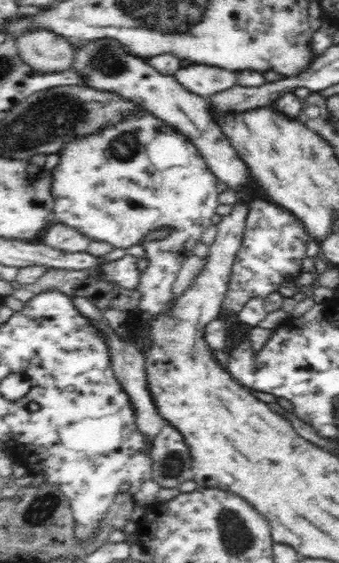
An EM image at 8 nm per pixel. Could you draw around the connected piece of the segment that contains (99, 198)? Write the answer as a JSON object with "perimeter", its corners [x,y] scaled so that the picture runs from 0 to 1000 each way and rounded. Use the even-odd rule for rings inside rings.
{"perimeter":[[[416,197],[413,201],[381,199],[381,204],[348,218],[319,220],[295,233],[251,240],[245,245],[209,247],[206,252],[198,252],[192,259],[186,259],[186,266],[180,266],[171,275],[177,281],[174,290],[150,302],[150,345],[159,352],[159,368],[153,369],[156,393],[198,398],[227,407],[239,416],[263,421],[263,426],[322,430],[336,440],[372,442],[404,432],[416,432],[416,435],[425,437],[428,456],[437,458],[440,467],[431,480],[422,481],[413,490],[413,504],[404,515],[419,524],[404,552],[413,552],[419,575],[434,575],[463,556],[475,556],[487,549],[493,538],[504,536],[504,531],[510,529],[510,520],[504,519],[510,515],[507,508],[519,499],[516,494],[534,476],[534,469],[540,469],[540,462],[546,462],[549,453],[563,451],[563,444],[575,440],[578,430],[593,425],[593,416],[599,416],[605,407],[625,398],[622,387],[628,387],[634,373],[640,373],[640,366],[649,362],[646,357],[640,357],[640,352],[646,352],[646,341],[640,341],[643,316],[608,293],[593,274],[584,274],[581,259],[572,259],[569,252],[558,250],[558,245],[540,242],[522,229],[496,222],[487,215],[478,215],[472,210],[457,208],[440,199],[428,201],[428,197]],[[481,401],[501,403],[493,421],[472,426],[422,426],[437,412]]]}

